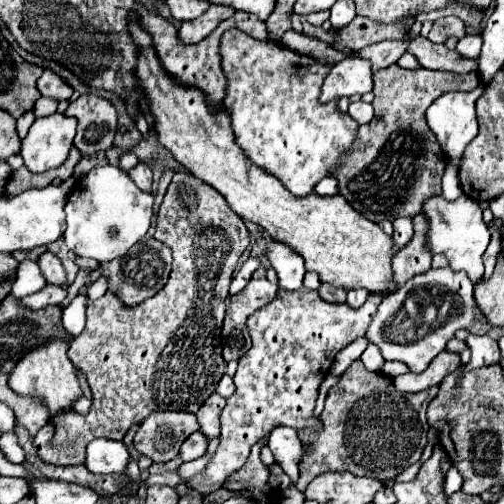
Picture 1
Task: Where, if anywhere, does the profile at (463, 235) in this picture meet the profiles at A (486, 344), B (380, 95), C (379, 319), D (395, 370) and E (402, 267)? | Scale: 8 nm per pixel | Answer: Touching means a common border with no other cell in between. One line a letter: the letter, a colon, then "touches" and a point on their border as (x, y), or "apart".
A: apart
B: touches (426, 198)
C: touches (461, 271)
D: apart
E: touches (425, 234)

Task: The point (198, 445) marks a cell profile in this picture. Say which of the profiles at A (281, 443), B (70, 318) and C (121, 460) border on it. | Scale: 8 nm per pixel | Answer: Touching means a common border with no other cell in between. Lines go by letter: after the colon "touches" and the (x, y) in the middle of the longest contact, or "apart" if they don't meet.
A: apart
B: apart
C: apart

